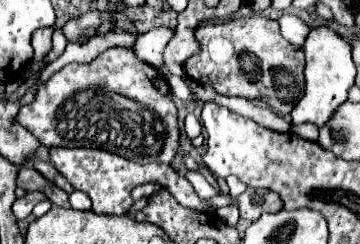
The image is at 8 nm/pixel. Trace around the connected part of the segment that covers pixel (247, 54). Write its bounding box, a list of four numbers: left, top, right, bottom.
[185,16,305,114]

